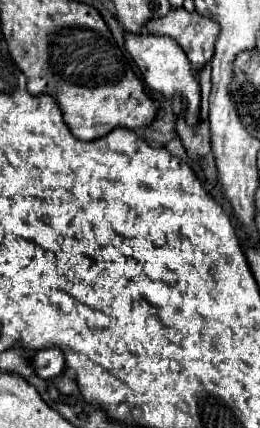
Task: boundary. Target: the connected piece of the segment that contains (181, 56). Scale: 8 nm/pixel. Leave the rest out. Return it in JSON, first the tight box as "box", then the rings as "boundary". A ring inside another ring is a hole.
{"box":[126,34,200,126],"boundary":[[[126,34],[126,50],[130,52],[130,56],[134,58],[134,62],[138,64],[146,84],[170,98],[186,98],[188,100],[188,108],[186,108],[186,120],[190,122],[190,126],[194,126],[194,122],[198,122],[198,114],[200,114],[200,84],[192,72],[192,66],[186,58],[186,54],[180,50],[180,46],[166,36],[154,36],[154,34]]]}

